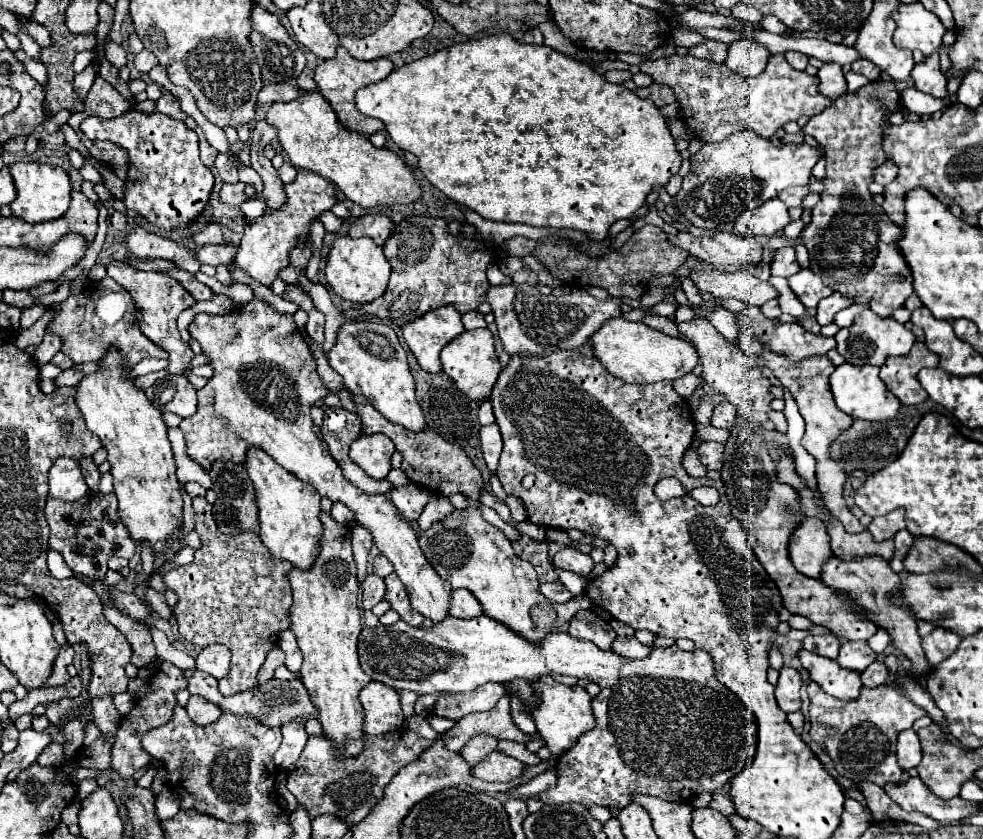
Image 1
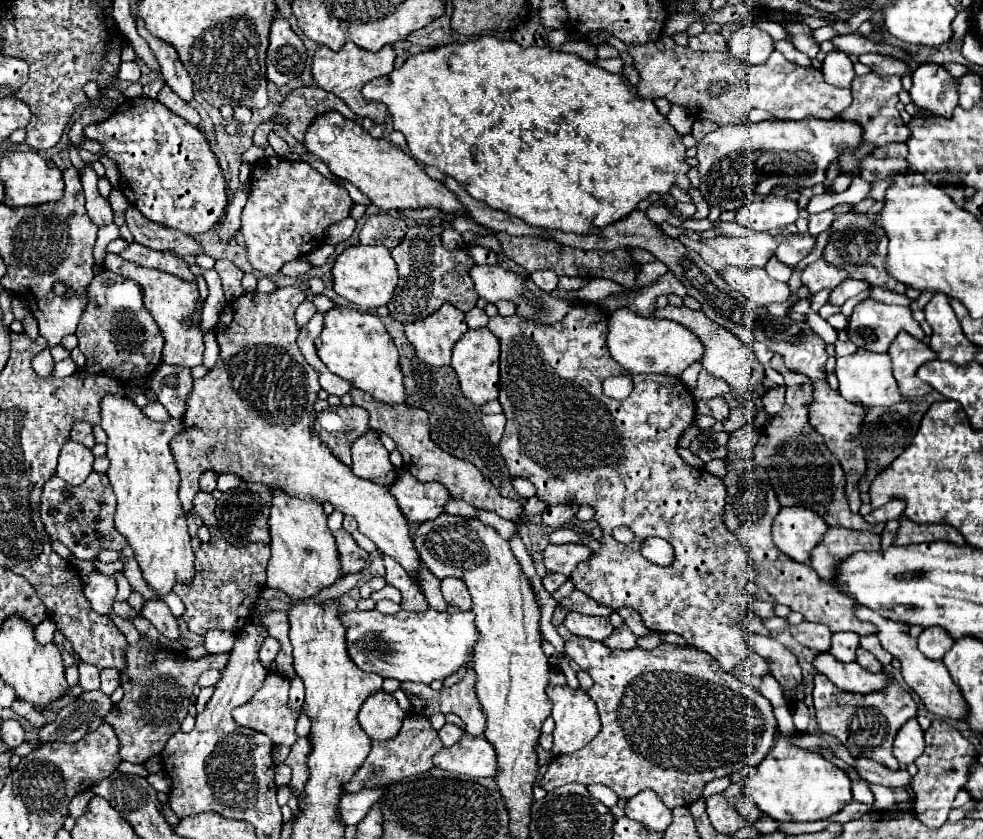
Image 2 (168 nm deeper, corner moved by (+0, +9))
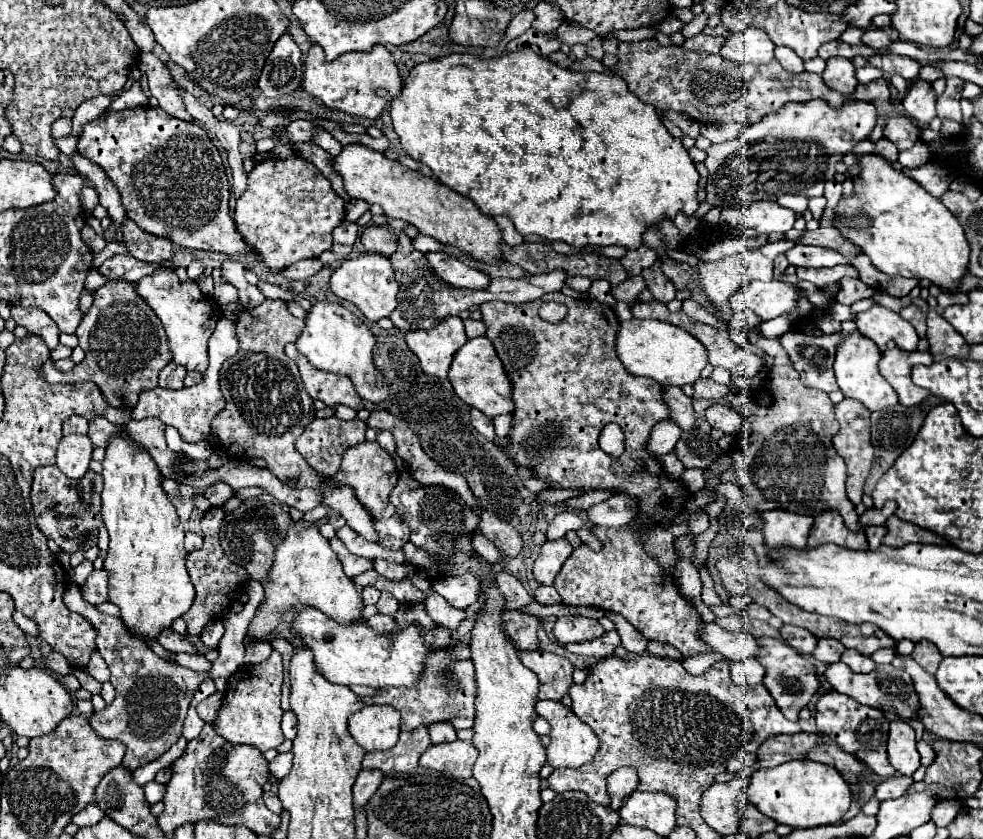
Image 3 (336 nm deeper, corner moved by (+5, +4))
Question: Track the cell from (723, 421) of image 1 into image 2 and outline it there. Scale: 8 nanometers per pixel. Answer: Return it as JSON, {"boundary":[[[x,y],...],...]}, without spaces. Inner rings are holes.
{"boundary":[[[714,397],[714,399],[708,399],[708,401],[698,401],[696,411],[702,413],[702,415],[710,415],[716,421],[724,421],[730,413],[730,407],[728,407],[724,397]]]}

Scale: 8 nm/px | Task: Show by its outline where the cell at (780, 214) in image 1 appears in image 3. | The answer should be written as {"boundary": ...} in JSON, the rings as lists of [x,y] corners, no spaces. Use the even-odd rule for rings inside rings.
{"boundary":[[[761,200],[749,206],[741,220],[741,226],[755,228],[759,234],[771,234],[791,230],[793,222],[795,222],[793,210],[779,206],[775,200]]]}

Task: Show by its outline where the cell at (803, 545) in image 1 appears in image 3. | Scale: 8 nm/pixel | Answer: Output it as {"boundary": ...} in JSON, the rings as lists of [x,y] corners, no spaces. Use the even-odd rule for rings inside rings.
{"boundary":[[[769,510],[763,512],[765,518],[765,542],[769,550],[779,548],[797,548],[803,550],[807,544],[809,530],[813,526],[811,516],[789,514],[787,510]]]}

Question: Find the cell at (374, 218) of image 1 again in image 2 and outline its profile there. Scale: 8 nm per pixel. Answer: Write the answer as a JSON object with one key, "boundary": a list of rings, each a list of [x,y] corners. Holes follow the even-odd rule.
{"boundary":[[[386,213],[372,215],[366,219],[360,231],[362,245],[384,245],[394,249],[406,235],[406,223],[400,217],[392,217]]]}

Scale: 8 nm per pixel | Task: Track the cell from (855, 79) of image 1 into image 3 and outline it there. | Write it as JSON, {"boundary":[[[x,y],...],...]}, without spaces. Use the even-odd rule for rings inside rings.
{"boundary":[[[863,66],[863,68],[857,68],[855,76],[857,76],[857,80],[859,80],[861,84],[865,84],[865,82],[871,82],[871,80],[875,80],[875,78],[881,78],[883,72],[879,72],[879,70],[873,68],[873,66]]]}

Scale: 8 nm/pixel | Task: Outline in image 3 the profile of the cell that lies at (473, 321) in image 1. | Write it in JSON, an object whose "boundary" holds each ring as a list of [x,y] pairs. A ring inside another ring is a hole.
{"boundary":[[[465,318],[465,320],[463,320],[463,324],[465,324],[467,338],[477,338],[477,336],[483,336],[483,334],[485,334],[485,324],[483,324],[481,320]]]}

